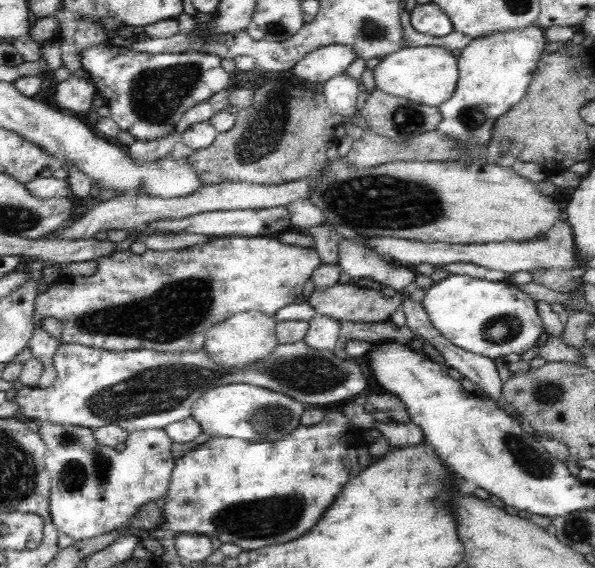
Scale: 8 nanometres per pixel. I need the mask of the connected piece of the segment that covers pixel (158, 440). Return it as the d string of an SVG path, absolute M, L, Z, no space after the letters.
M54 423L38 424L39 435L43 438L48 453L45 455L45 465L51 476L50 514L60 533L65 532L74 541L86 541L92 537L120 530L121 526L127 525L148 501L154 501L162 508L176 460L171 453L173 442L163 429L132 431L125 440L124 450L116 451L112 446L102 446L94 438L94 430L88 427Z

